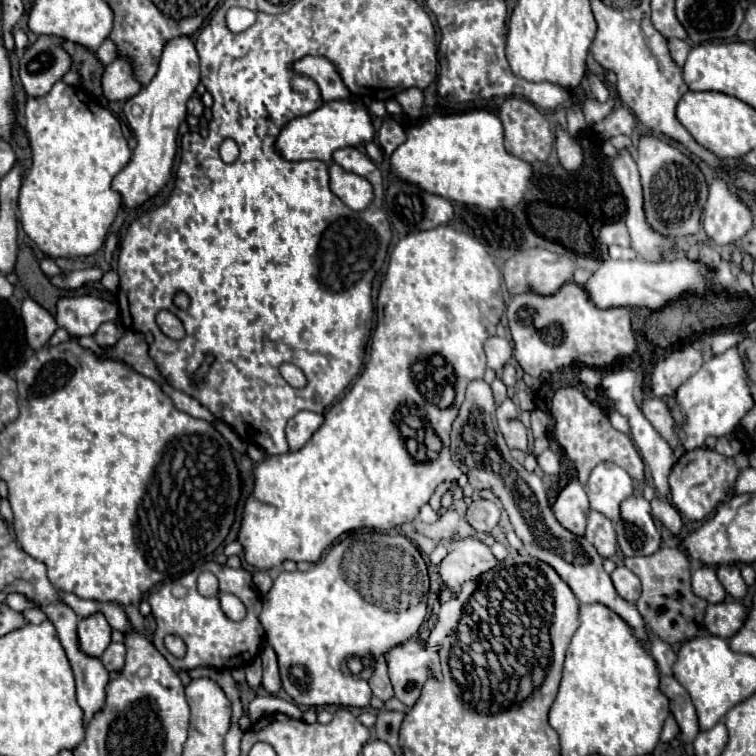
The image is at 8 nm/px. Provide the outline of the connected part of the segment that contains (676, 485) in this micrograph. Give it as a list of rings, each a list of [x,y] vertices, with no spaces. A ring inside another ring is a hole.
[[[697,448],[691,452],[685,452],[677,464],[671,470],[669,486],[671,486],[671,500],[679,512],[683,512],[689,520],[705,520],[717,504],[731,492],[731,486],[739,474],[741,468],[749,466],[749,460],[745,454],[739,454],[735,458],[725,458],[713,450]]]

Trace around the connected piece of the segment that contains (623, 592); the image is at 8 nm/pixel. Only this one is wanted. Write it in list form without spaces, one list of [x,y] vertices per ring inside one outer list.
[[[617,566],[615,572],[611,574],[611,580],[615,584],[615,590],[619,592],[621,598],[625,598],[627,602],[635,604],[641,596],[641,580],[625,566]]]

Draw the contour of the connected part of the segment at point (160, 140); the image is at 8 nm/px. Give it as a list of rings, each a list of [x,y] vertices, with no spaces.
[[[191,38],[171,40],[161,56],[159,70],[153,80],[123,106],[127,122],[137,138],[131,162],[113,178],[111,188],[121,196],[121,204],[129,210],[141,208],[147,200],[157,196],[171,180],[173,160],[177,154],[177,130],[185,120],[185,104],[199,84],[199,56]]]

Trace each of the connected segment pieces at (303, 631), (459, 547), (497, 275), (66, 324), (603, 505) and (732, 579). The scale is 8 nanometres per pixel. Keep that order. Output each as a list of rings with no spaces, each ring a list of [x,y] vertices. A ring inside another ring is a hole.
[[[355,532],[351,536],[347,536],[343,542],[339,542],[337,546],[333,546],[329,550],[329,554],[325,558],[321,558],[321,562],[313,564],[307,572],[281,572],[277,576],[277,580],[273,582],[273,588],[263,596],[263,612],[259,616],[261,624],[263,624],[263,630],[265,630],[265,636],[267,636],[267,642],[269,646],[275,650],[277,654],[277,660],[279,660],[279,670],[281,670],[281,680],[283,680],[283,688],[285,692],[297,702],[297,704],[303,704],[303,706],[327,706],[327,704],[335,704],[335,706],[353,706],[353,708],[365,708],[371,700],[371,688],[369,688],[369,676],[379,660],[381,654],[385,654],[389,648],[395,648],[397,644],[403,644],[407,640],[411,640],[421,624],[425,622],[425,616],[427,616],[427,590],[429,590],[429,576],[427,576],[427,566],[419,554],[419,550],[401,534],[395,534],[395,536],[389,536],[389,534],[383,534],[383,532]],[[349,658],[359,658],[363,662],[363,670],[359,674],[353,674],[349,668],[347,668],[347,660]]]
[[[465,538],[451,544],[449,554],[441,562],[441,578],[447,588],[441,590],[441,600],[449,600],[453,590],[459,590],[465,580],[477,578],[497,564],[489,546],[477,538]]]
[[[450,225],[407,234],[395,244],[389,256],[387,274],[377,296],[379,320],[371,338],[371,356],[361,376],[355,380],[351,390],[339,402],[335,402],[335,406],[329,408],[325,422],[301,450],[269,456],[267,460],[255,464],[255,484],[251,496],[245,500],[237,534],[237,540],[245,550],[247,564],[259,570],[271,570],[281,566],[285,560],[317,562],[323,550],[331,546],[343,532],[357,528],[391,530],[411,522],[419,514],[419,508],[429,502],[433,490],[441,482],[451,478],[457,480],[461,476],[461,470],[451,462],[449,456],[449,430],[463,402],[467,384],[475,378],[483,378],[483,342],[491,336],[491,324],[495,332],[505,312],[501,272],[497,265],[502,261],[507,260],[497,258],[491,252],[491,246]],[[433,354],[443,356],[445,362],[453,366],[455,400],[449,408],[439,408],[437,404],[427,402],[427,398],[411,380],[411,364]],[[407,402],[415,402],[425,412],[437,436],[443,440],[443,450],[433,462],[413,462],[405,442],[399,436],[399,430],[393,424],[395,410]]]
[[[71,296],[71,298],[61,298],[57,302],[57,314],[55,314],[57,326],[65,328],[71,336],[93,336],[95,330],[109,320],[119,320],[119,308],[107,300],[93,298],[93,296]]]
[[[601,462],[593,468],[583,488],[587,492],[591,510],[605,514],[609,520],[617,520],[621,500],[633,494],[633,480],[617,464]]]
[[[727,564],[727,566],[719,566],[717,568],[717,578],[721,580],[723,588],[727,594],[731,594],[733,598],[743,598],[747,592],[747,586],[739,574],[739,568],[735,564]]]

